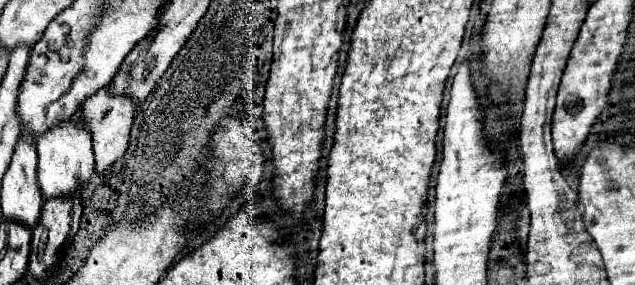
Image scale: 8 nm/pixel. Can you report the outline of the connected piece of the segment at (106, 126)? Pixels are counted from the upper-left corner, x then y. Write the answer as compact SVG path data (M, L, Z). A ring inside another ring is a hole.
M109 87L99 89L95 95L91 95L83 107L81 107L81 117L85 125L91 129L93 135L93 151L95 151L95 169L99 173L105 173L117 159L121 159L127 151L129 143L129 131L131 123L135 117L135 101L131 97L123 95L113 95Z

